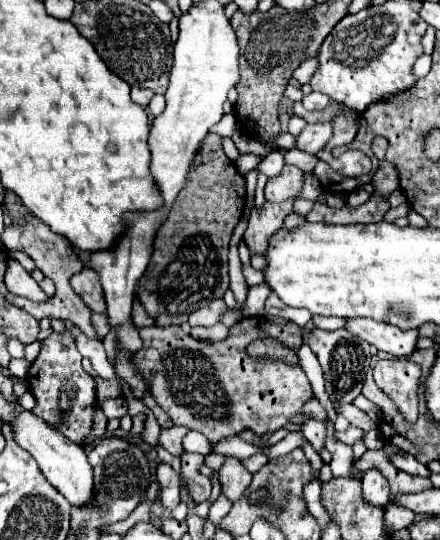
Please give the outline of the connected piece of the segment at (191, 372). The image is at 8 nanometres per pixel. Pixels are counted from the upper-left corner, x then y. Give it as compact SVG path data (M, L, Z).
M247 317L235 323L229 329L229 337L223 341L195 341L191 335L185 335L179 325L139 327L137 331L143 339L143 349L139 351L139 355L135 355L135 365L139 367L143 379L147 379L147 385L151 387L149 393L155 397L157 405L169 415L173 425L201 431L209 439L211 451L219 441L235 437L245 429L251 429L257 435L275 433L277 429L289 425L291 419L301 413L305 403L313 399L309 379L299 363L289 365L281 359L257 359L247 353L247 345L257 339L275 339L283 345L289 345L291 349L301 347L301 331L295 323L273 325L265 317Z

